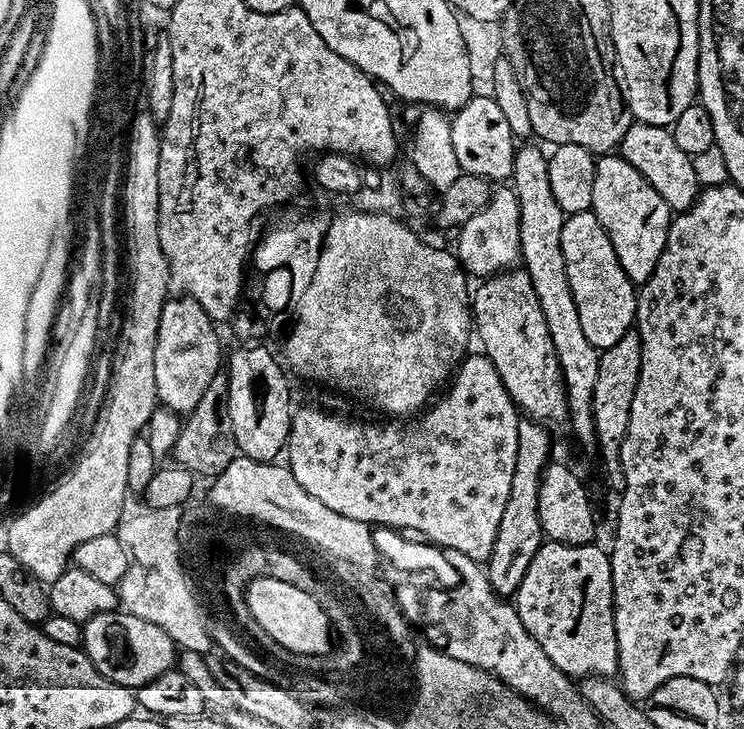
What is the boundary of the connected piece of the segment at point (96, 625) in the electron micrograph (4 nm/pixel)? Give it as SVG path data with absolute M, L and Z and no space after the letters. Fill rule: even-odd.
M123 610L94 614L94 618L84 621L82 625L82 651L90 658L90 662L110 682L118 686L126 686L133 690L141 688L146 682L154 682L162 674L173 671L178 660L178 645L172 641L170 634L162 630L162 626L154 626L154 622L146 622L146 618L138 618Z

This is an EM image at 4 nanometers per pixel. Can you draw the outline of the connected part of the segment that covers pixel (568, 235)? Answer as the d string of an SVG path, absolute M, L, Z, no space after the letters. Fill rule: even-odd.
M592 211L573 212L562 226L562 258L566 258L566 278L570 278L570 290L578 306L578 318L582 318L582 331L590 341L590 346L603 350L614 346L622 334L626 334L636 319L637 289L622 270L616 257L614 246L598 218Z

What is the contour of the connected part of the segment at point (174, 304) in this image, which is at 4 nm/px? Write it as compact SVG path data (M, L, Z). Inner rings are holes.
M180 294L162 306L158 342L154 346L154 382L157 401L171 412L192 412L198 406L198 398L206 394L206 386L221 371L220 340L212 328L214 322L194 298Z

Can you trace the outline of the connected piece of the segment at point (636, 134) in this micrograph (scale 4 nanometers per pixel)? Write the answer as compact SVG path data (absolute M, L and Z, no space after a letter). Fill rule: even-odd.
M640 121L629 123L626 134L618 145L619 155L630 162L666 202L671 211L684 212L697 199L700 193L698 174L693 159L678 149L671 131L667 127L656 127Z

